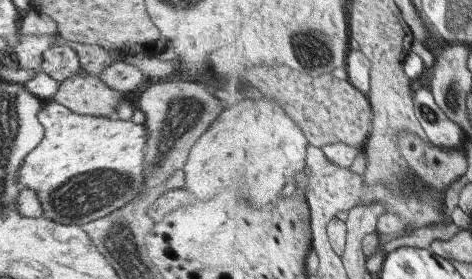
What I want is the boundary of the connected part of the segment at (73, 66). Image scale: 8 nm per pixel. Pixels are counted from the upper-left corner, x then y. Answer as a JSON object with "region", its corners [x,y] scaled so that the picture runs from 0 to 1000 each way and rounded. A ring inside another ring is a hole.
{"region":[[[121,151],[102,158],[102,172],[89,183],[83,247],[123,297],[172,251],[150,154],[123,158]]]}

